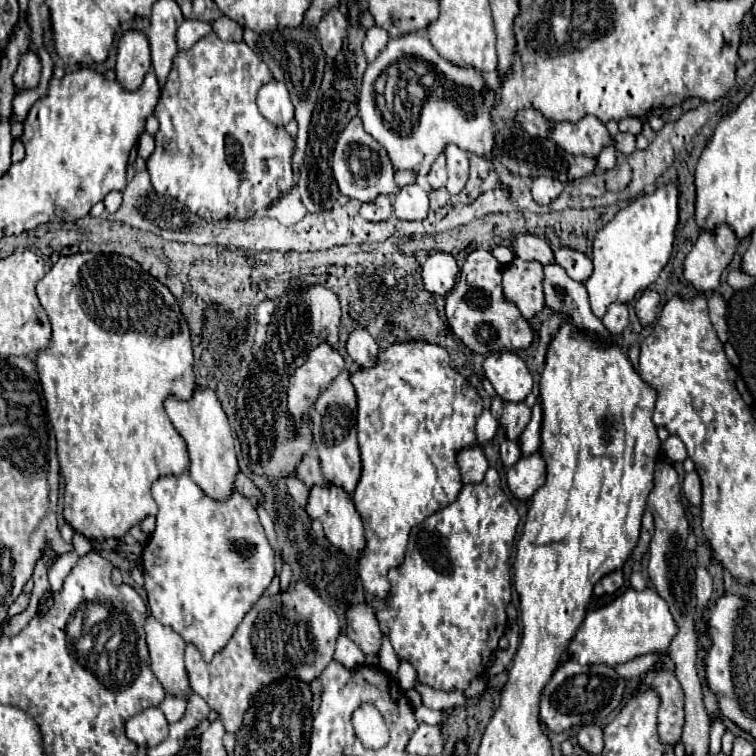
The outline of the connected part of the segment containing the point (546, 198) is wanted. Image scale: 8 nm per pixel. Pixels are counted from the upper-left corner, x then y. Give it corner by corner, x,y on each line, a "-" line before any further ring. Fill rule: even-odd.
537,177
531,185
531,193
533,193
533,199
541,205
549,205
555,197
559,197
559,193
563,191
563,183
559,179
553,179
553,177

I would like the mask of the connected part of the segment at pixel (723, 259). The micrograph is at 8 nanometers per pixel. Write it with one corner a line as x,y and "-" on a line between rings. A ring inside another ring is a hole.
723,225
715,237
711,237
711,233
701,233
683,261
683,277
701,295
717,291
719,277
733,259
737,247
739,241
735,241
735,233
731,233
727,225

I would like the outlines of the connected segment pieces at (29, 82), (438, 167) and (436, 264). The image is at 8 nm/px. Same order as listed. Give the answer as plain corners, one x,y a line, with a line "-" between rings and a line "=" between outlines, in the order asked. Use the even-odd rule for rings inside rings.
27,51
23,55
23,59
19,61
19,67
17,67
15,75
13,75
13,83
15,83
17,91
35,89
39,85
39,77
41,77
39,57
33,51
=
441,153
441,155
439,155
439,157
435,159
435,163
433,163
433,167
431,167
431,171
429,171
427,179
429,179
429,185
431,185
433,189
445,187
445,183
447,183
447,167
445,167
445,153
=
435,253
423,265
423,285
433,295
451,293
457,281
457,261
449,253

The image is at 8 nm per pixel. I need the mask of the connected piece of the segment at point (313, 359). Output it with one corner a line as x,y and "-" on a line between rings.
321,343
313,349
301,369
291,375
289,381
289,413
299,419
305,413
311,413
315,397
345,369
343,357
337,349

